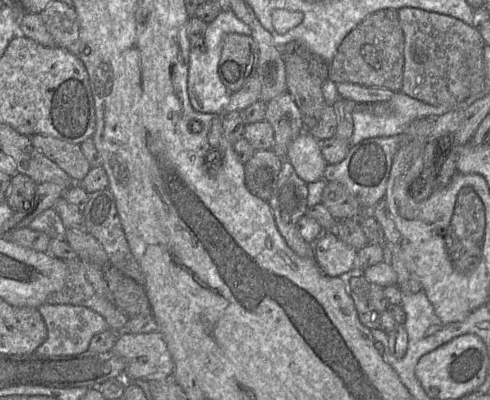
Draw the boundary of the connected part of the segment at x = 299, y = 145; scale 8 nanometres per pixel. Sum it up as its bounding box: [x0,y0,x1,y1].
[286,131,328,184]

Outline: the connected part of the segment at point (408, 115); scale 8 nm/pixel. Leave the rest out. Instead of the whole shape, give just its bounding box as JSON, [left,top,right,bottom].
[351,90,448,146]

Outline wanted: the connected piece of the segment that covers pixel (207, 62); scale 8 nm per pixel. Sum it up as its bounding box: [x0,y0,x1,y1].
[187,10,251,115]

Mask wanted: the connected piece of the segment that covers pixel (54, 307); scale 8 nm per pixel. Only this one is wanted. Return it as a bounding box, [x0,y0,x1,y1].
[34,303,109,356]

